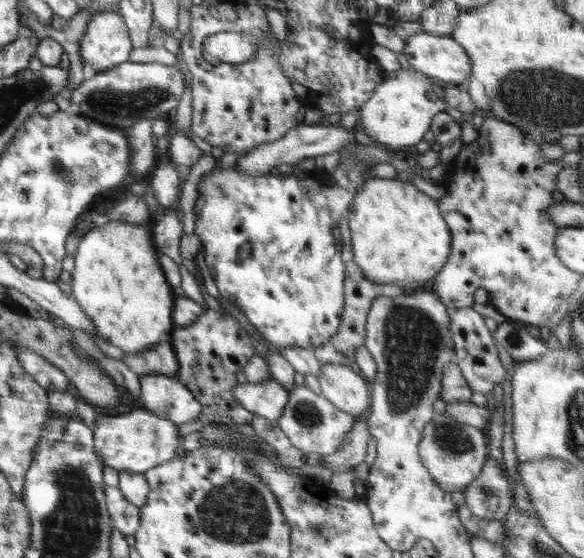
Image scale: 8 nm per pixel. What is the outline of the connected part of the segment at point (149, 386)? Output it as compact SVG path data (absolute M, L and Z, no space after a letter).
M143 375L139 406L155 413L158 417L168 418L172 423L190 423L196 421L202 406L193 398L192 392L166 375Z

